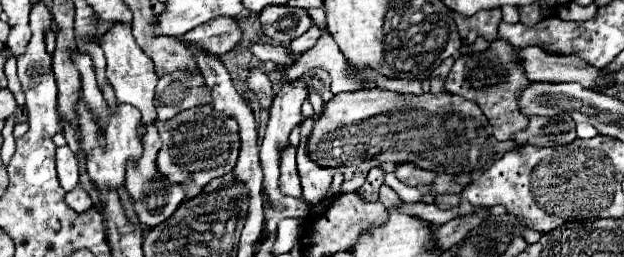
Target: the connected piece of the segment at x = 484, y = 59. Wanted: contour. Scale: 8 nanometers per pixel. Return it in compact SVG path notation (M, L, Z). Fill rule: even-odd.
M496 40L486 52L460 56L444 82L444 90L450 94L458 94L462 98L470 98L472 102L478 102L490 126L494 128L494 138L508 140L518 130L524 130L528 126L528 118L518 110L518 96L526 84L528 80L516 58L516 48L504 40Z

